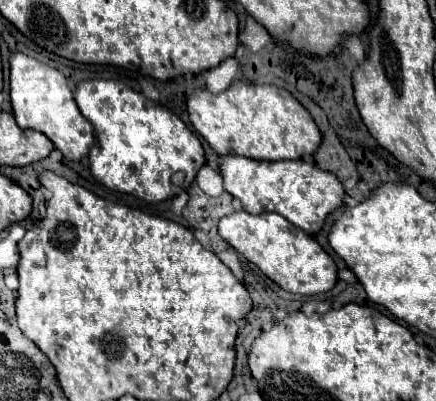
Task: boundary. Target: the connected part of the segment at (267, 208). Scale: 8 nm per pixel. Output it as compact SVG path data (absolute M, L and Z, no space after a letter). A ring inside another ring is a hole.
M221 156L219 174L223 178L225 190L239 198L243 208L251 214L277 212L287 218L293 226L305 230L307 234L317 234L329 212L343 206L345 190L341 182L321 168L317 168L311 160L253 160L245 156Z

